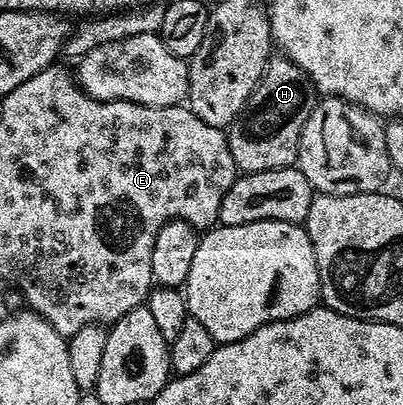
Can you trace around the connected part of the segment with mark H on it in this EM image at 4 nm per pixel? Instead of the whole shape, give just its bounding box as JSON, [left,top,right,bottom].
[226,54,318,174]

